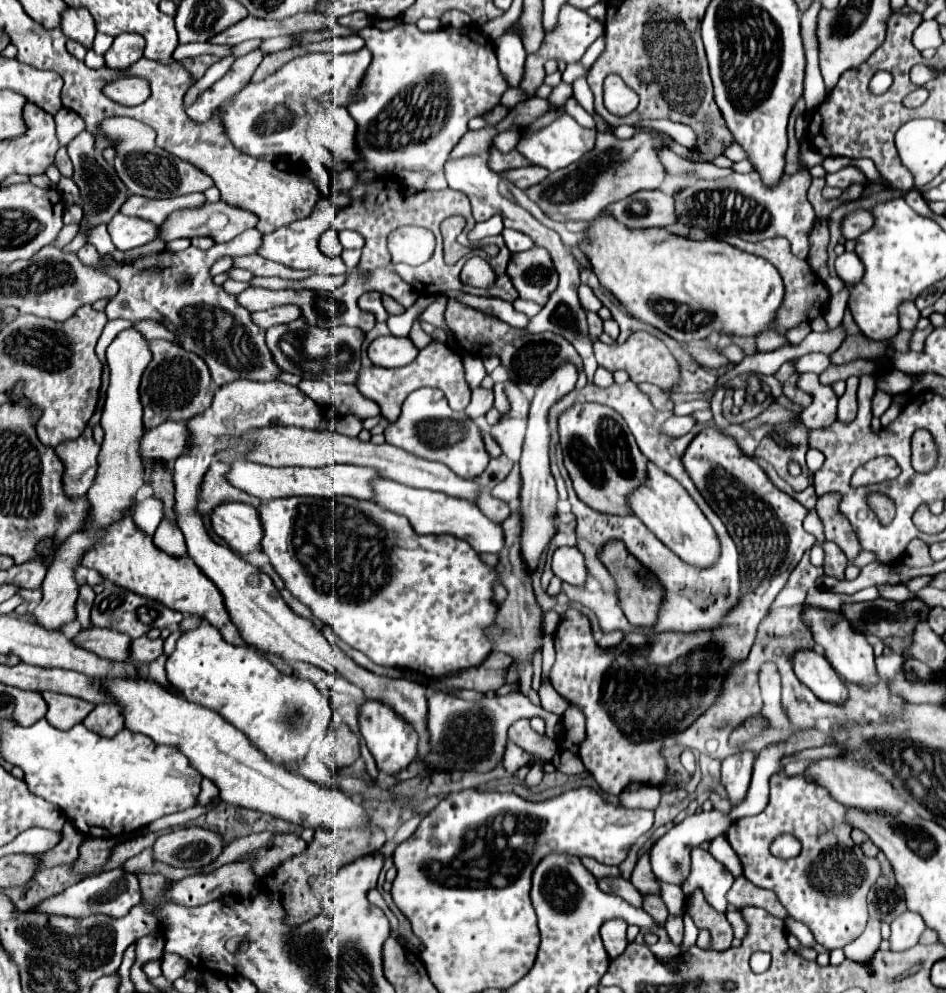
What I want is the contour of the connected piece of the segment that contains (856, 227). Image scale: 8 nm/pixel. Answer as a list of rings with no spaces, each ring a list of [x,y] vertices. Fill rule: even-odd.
[[[855,210],[849,212],[843,220],[841,220],[841,232],[847,240],[855,240],[857,236],[861,236],[865,230],[869,230],[873,226],[873,216],[867,210]]]

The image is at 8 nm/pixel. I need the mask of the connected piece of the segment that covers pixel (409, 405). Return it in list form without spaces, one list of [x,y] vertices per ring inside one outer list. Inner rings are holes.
[[[419,388],[411,392],[403,402],[401,416],[395,422],[383,418],[381,424],[385,426],[383,434],[389,444],[401,446],[421,458],[443,462],[461,478],[475,478],[489,464],[489,454],[483,448],[483,438],[475,422],[465,412],[451,410],[447,398],[437,388]]]

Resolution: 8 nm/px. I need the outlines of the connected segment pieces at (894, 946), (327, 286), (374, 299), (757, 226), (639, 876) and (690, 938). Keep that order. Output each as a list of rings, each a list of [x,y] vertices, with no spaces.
[[[915,912],[901,914],[899,918],[895,918],[891,922],[891,936],[889,936],[891,950],[907,950],[907,948],[915,946],[925,928],[927,926],[919,914],[915,914]]]
[[[313,274],[313,276],[303,278],[303,280],[289,280],[287,288],[295,288],[295,290],[301,290],[301,288],[311,288],[311,290],[335,290],[337,286],[341,286],[343,280],[345,280],[344,275]]]
[[[376,291],[363,294],[358,300],[358,306],[365,312],[371,312],[377,318],[377,322],[385,322],[389,316],[383,308],[381,294],[377,294]]]
[[[801,170],[793,176],[785,174],[773,190],[767,190],[761,184],[761,178],[759,178],[757,172],[747,172],[747,174],[733,172],[733,174],[729,174],[725,178],[717,178],[717,180],[697,180],[695,184],[685,186],[685,188],[675,192],[675,214],[677,214],[677,220],[681,224],[687,224],[689,228],[691,228],[691,218],[693,218],[693,226],[705,230],[705,234],[707,234],[707,230],[715,236],[719,236],[719,234],[723,234],[723,236],[745,234],[747,242],[759,242],[759,240],[783,236],[791,242],[791,252],[797,258],[805,260],[807,252],[809,252],[809,234],[813,230],[813,220],[815,220],[813,206],[807,200],[809,184],[811,184],[811,176],[809,176],[807,170]]]
[[[649,852],[643,854],[643,862],[637,862],[633,874],[631,874],[631,882],[641,890],[641,894],[661,894],[661,886],[657,882],[657,878],[651,874],[651,866],[649,866]]]
[[[685,913],[683,915],[683,923],[684,923],[684,935],[683,941],[680,945],[681,952],[687,952],[689,948],[696,944],[699,929],[696,927],[693,921],[690,921],[691,917],[689,914]]]

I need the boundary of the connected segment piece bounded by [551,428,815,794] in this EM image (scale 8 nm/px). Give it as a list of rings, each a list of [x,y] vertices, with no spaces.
[[[705,428],[691,440],[685,454],[681,456],[681,462],[705,502],[727,526],[727,532],[739,550],[743,598],[741,606],[729,612],[723,626],[715,632],[665,632],[651,636],[643,632],[633,632],[623,640],[621,646],[611,650],[601,650],[595,644],[589,620],[581,612],[567,610],[561,614],[561,624],[557,628],[555,638],[557,660],[551,670],[551,684],[567,702],[575,704],[585,714],[587,738],[579,746],[579,758],[583,760],[585,768],[595,776],[597,784],[609,794],[621,794],[629,782],[643,782],[651,786],[661,784],[661,780],[665,778],[665,760],[661,756],[663,740],[683,730],[683,726],[689,726],[717,698],[729,664],[747,656],[749,648],[753,646],[759,622],[767,616],[773,600],[787,584],[789,574],[799,564],[805,550],[815,544],[815,536],[803,530],[803,518],[809,514],[809,510],[789,494],[781,492],[769,480],[757,460],[753,456],[747,456],[739,448],[733,436],[717,428]]]

